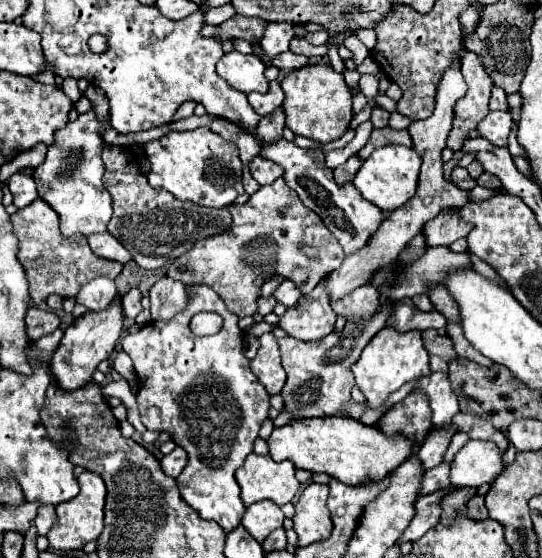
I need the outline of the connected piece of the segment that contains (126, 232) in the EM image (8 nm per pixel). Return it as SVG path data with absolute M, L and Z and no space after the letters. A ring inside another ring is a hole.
M104 146L102 162L106 166L104 186L114 200L114 216L108 224L108 232L132 254L140 268L156 270L164 262L176 260L192 248L194 230L196 240L228 230L230 214L226 210L202 208L192 202L182 202L162 188L152 188L146 176L138 172L138 162L130 148Z

